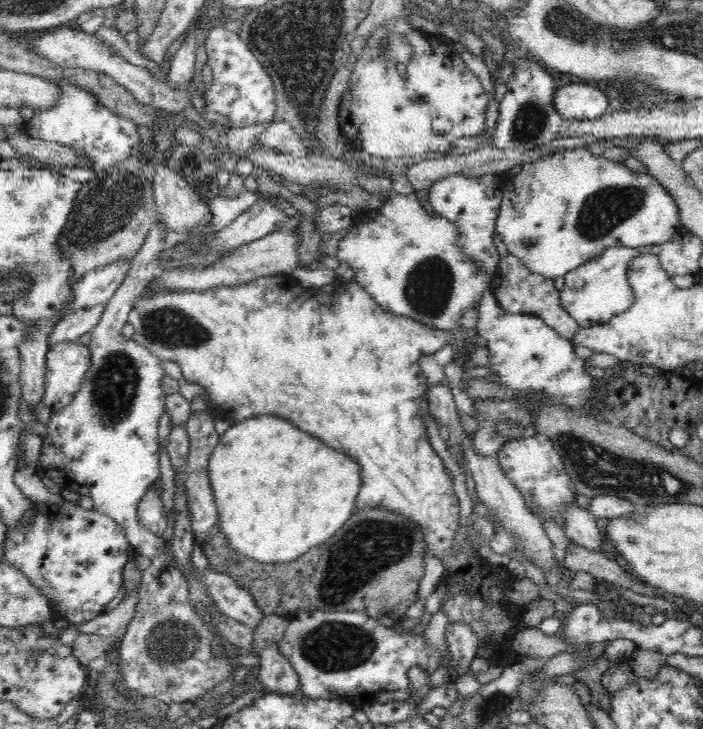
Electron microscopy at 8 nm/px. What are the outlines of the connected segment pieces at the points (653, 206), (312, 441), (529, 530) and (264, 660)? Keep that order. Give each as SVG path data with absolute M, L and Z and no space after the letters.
M583 147L572 150L565 149L560 153L552 153L551 155L542 157L539 161L523 164L520 173L515 177L510 177L510 180L503 186L503 197L495 228L497 234L501 236L504 244L506 244L507 250L522 260L528 267L528 270L552 279L558 278L558 276L564 276L571 270L586 264L589 260L600 256L608 248L614 246L640 248L642 246L664 244L676 232L682 229L683 226L681 225L675 200L653 176L648 175L646 172L634 172L634 170L631 170L622 163L596 156Z
M259 415L233 424L210 454L208 471L221 533L240 555L256 562L290 562L332 538L354 510L362 486L362 468L350 456L332 450L288 420Z
M466 434L463 438L461 445L466 465L468 465L468 469L470 469L470 473L476 482L475 490L480 501L492 509L492 515L502 523L504 529L514 531L516 543L522 547L524 556L526 556L530 562L542 568L544 574L546 574L556 562L553 560L554 552L552 541L548 539L548 535L544 532L540 518L530 512L520 491L505 477L498 463L497 456L478 455L476 451L472 450L472 441L470 441L469 434Z
M278 642L266 647L259 656L261 661L255 669L256 682L265 692L276 692L280 695L301 694L300 677L296 674L291 660L279 651Z

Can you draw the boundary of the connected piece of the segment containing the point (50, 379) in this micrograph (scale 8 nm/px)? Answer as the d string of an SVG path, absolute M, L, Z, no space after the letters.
M76 341L50 348L46 358L43 402L52 413L61 412L74 401L91 365L89 348Z

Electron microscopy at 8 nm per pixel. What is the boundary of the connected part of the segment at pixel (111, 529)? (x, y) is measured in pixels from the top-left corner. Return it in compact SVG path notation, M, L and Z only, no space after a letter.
M32 501L31 511L25 516L23 527L7 527L3 560L23 572L28 580L48 599L49 604L57 604L60 617L67 617L72 625L82 625L104 613L104 607L112 602L125 584L123 576L126 563L134 556L132 545L124 534L124 529L96 509L84 509L79 504L71 507L51 507Z

